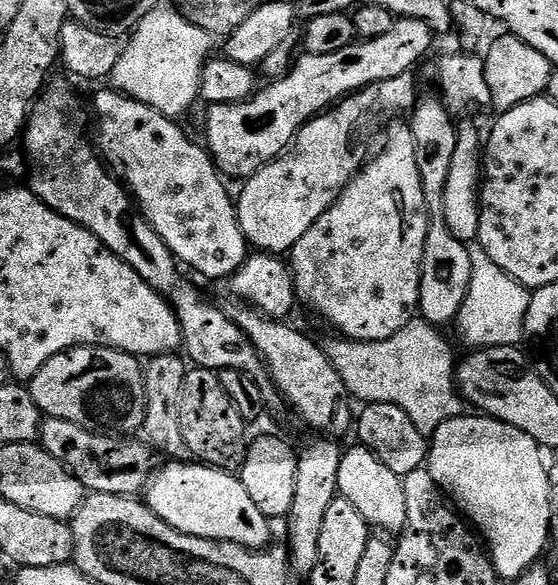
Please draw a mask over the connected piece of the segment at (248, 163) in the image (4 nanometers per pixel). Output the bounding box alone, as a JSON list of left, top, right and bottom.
[203,18,437,180]

